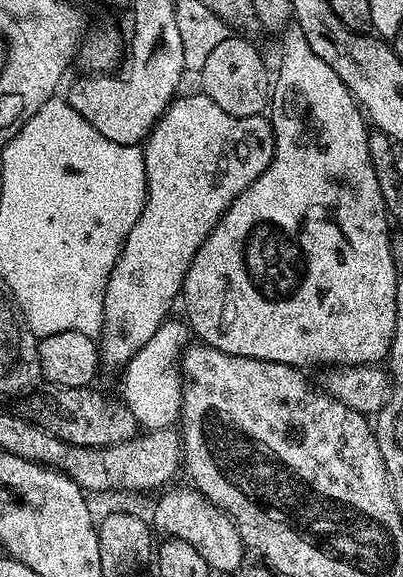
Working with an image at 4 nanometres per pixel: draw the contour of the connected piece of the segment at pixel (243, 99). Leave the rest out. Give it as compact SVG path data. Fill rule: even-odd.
M230 36L226 40L221 41L216 48L208 55L202 70L201 93L207 94L213 102L220 104L220 108L224 108L224 112L228 112L228 116L236 116L243 118L244 116L256 116L265 111L266 101L270 98L270 78L272 82L272 74L266 71L266 62L262 59L262 54L249 42L246 38L236 38Z

